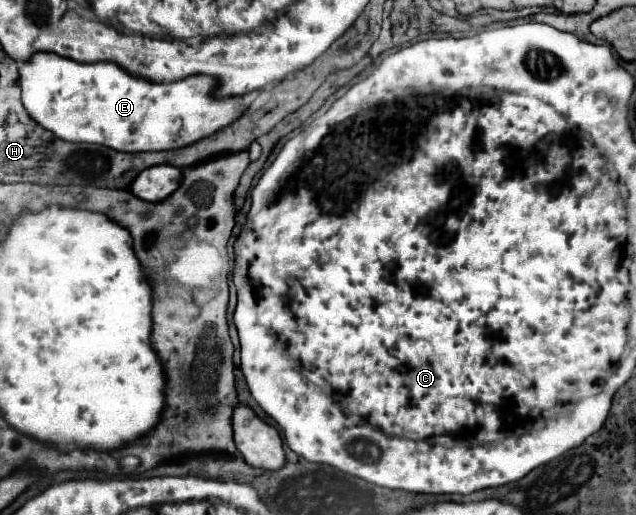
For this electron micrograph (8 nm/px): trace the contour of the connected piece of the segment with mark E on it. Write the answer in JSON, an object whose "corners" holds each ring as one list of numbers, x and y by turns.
{"corners":[[38,51,38,55,32,55,32,59,28,59,26,63,18,63,18,69,20,69,20,87,22,87,24,107,26,107,26,111,30,111,34,121,38,121,42,127,50,129,60,139,74,141,74,143,106,145,106,147,116,149,116,151,136,153,136,151,168,151,174,147,186,147,190,143,196,143,198,139,206,139,206,135,214,135,214,131,220,131,222,127,228,127,228,123,234,123,234,119,238,119,238,115,242,115,242,111,246,109,244,97,210,99,210,91,214,91,214,79,210,79,210,75,190,75,190,79,178,79,178,83,146,83,146,79,134,79,134,75,122,71,122,67,118,67,116,63,106,63,106,61,102,61,102,63,78,63,78,61,64,59,60,55,46,53,46,51]]}

